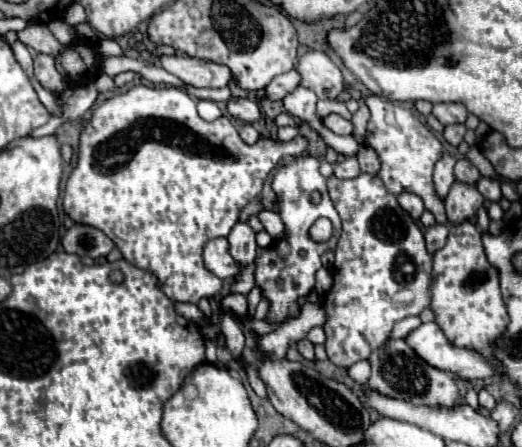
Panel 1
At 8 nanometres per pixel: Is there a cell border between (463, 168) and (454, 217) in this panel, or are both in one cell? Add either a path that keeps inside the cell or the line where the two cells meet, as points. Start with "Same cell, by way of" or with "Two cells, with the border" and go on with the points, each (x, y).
Two cells, with the border (455, 181), (476, 185)

